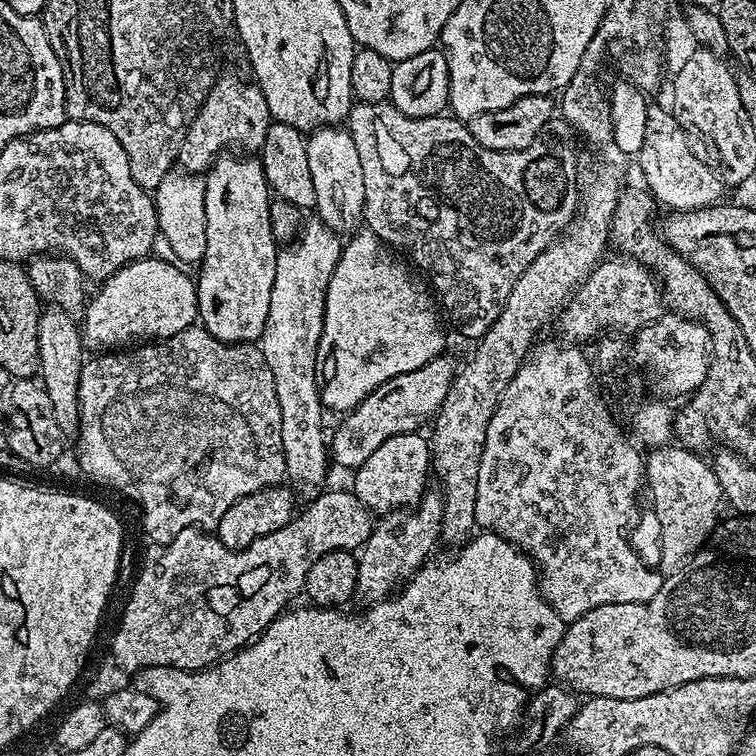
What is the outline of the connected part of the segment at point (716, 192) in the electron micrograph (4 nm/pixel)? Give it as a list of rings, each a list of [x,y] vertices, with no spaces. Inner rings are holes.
[[[649,107],[646,118],[645,141],[638,155],[640,172],[644,175],[647,191],[665,209],[678,212],[694,212],[698,208],[713,207],[726,191],[715,168],[702,158],[701,153],[688,145],[690,136],[672,116],[667,107]],[[720,196],[720,197],[719,197]],[[664,203],[664,204],[663,204]]]

